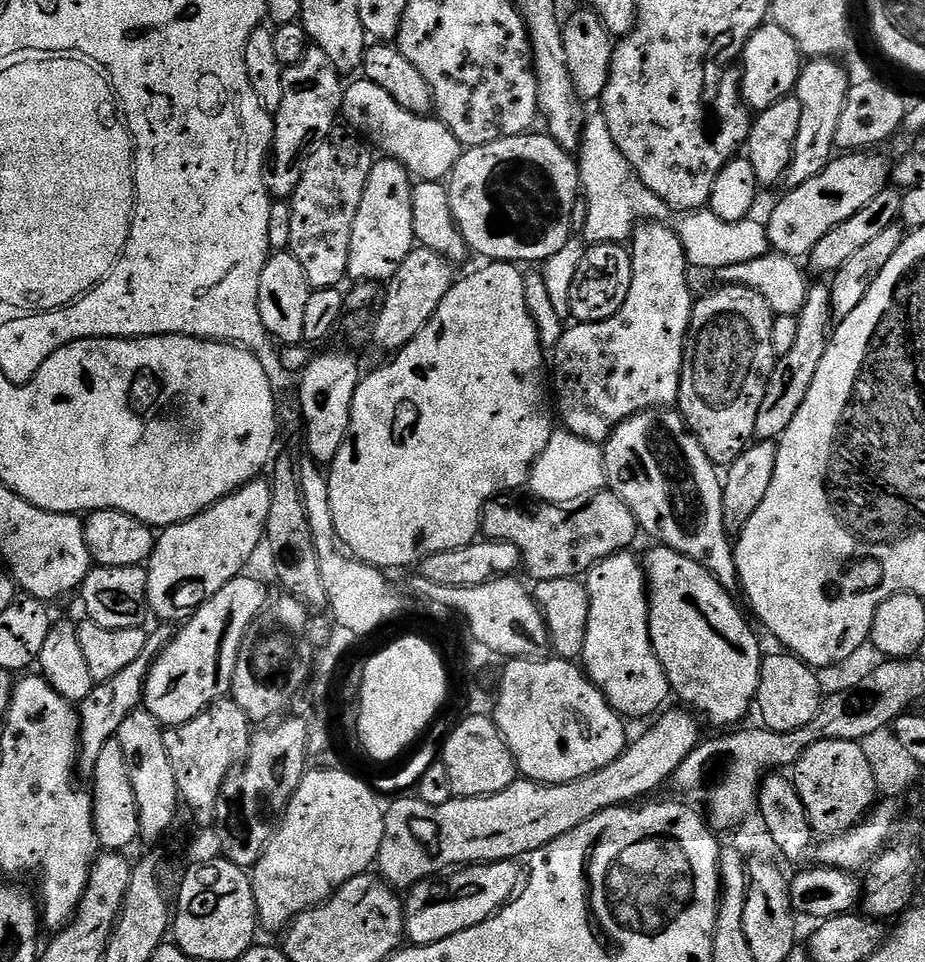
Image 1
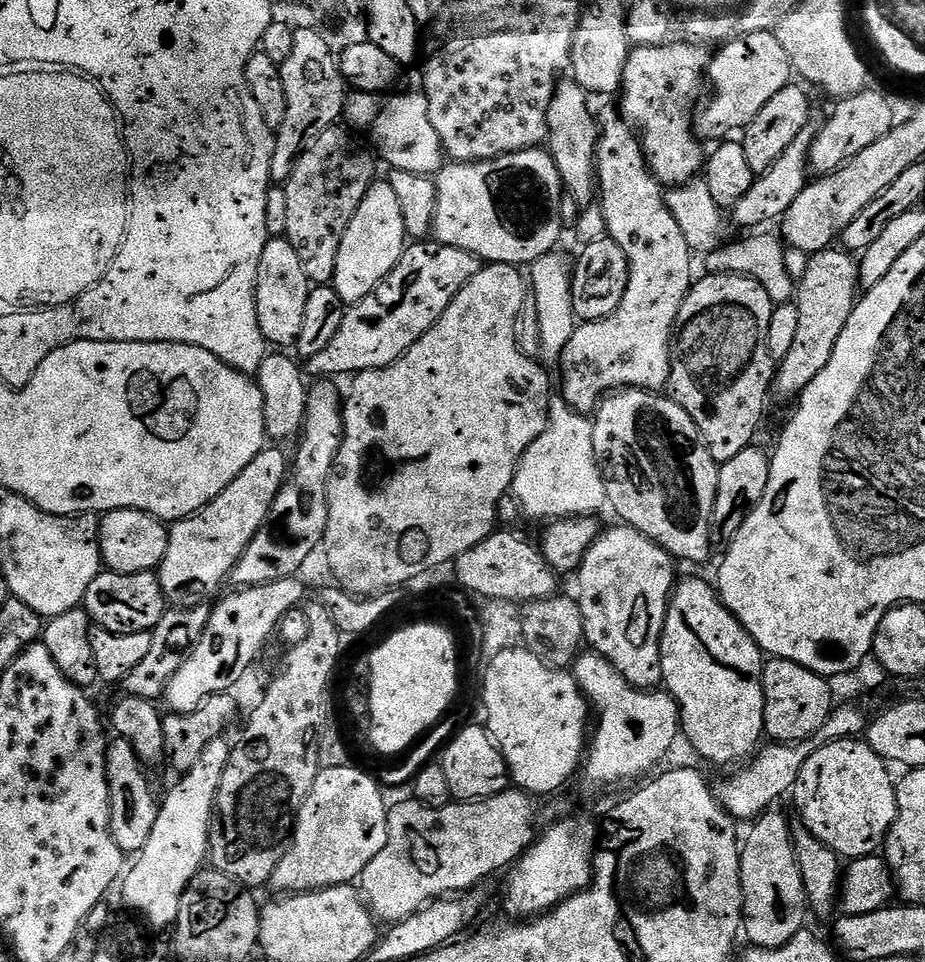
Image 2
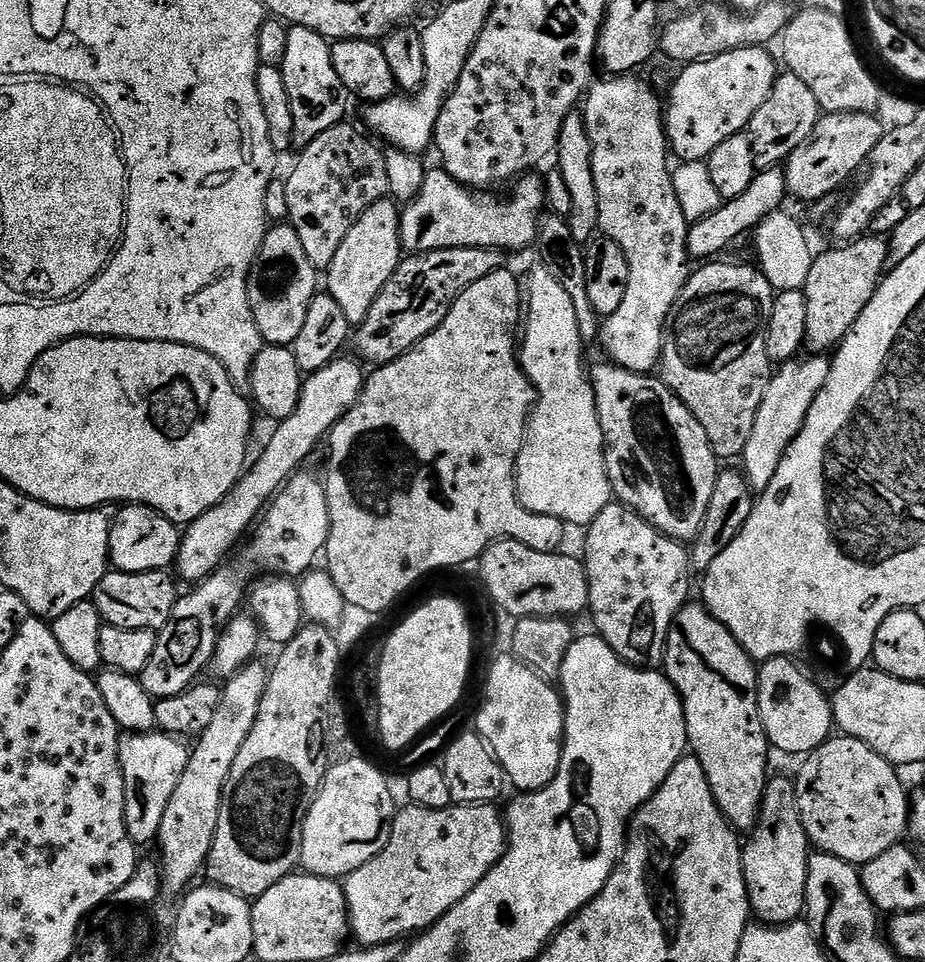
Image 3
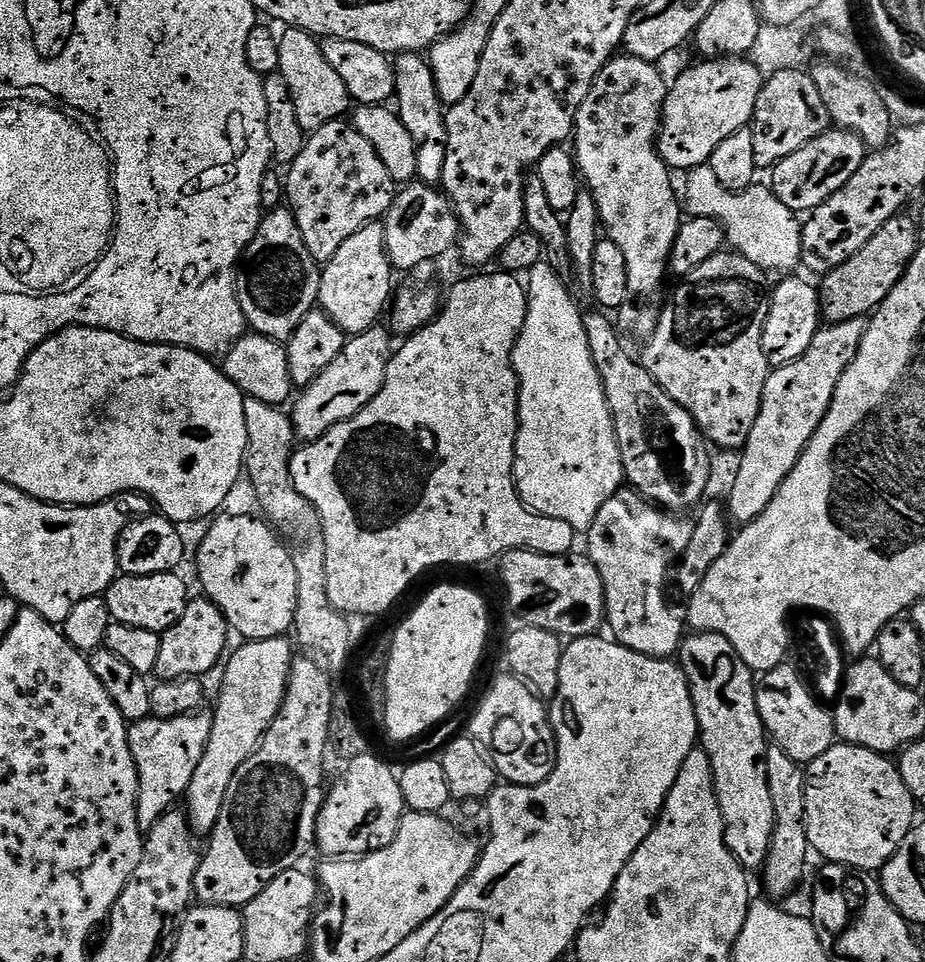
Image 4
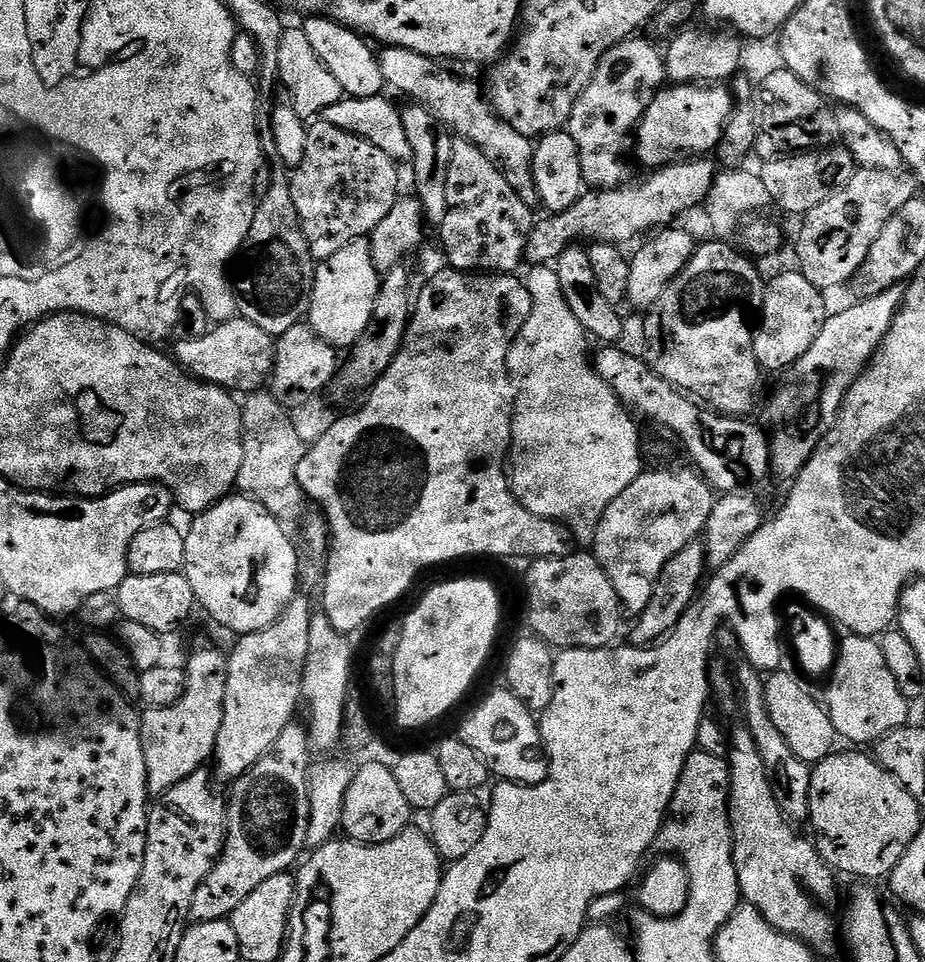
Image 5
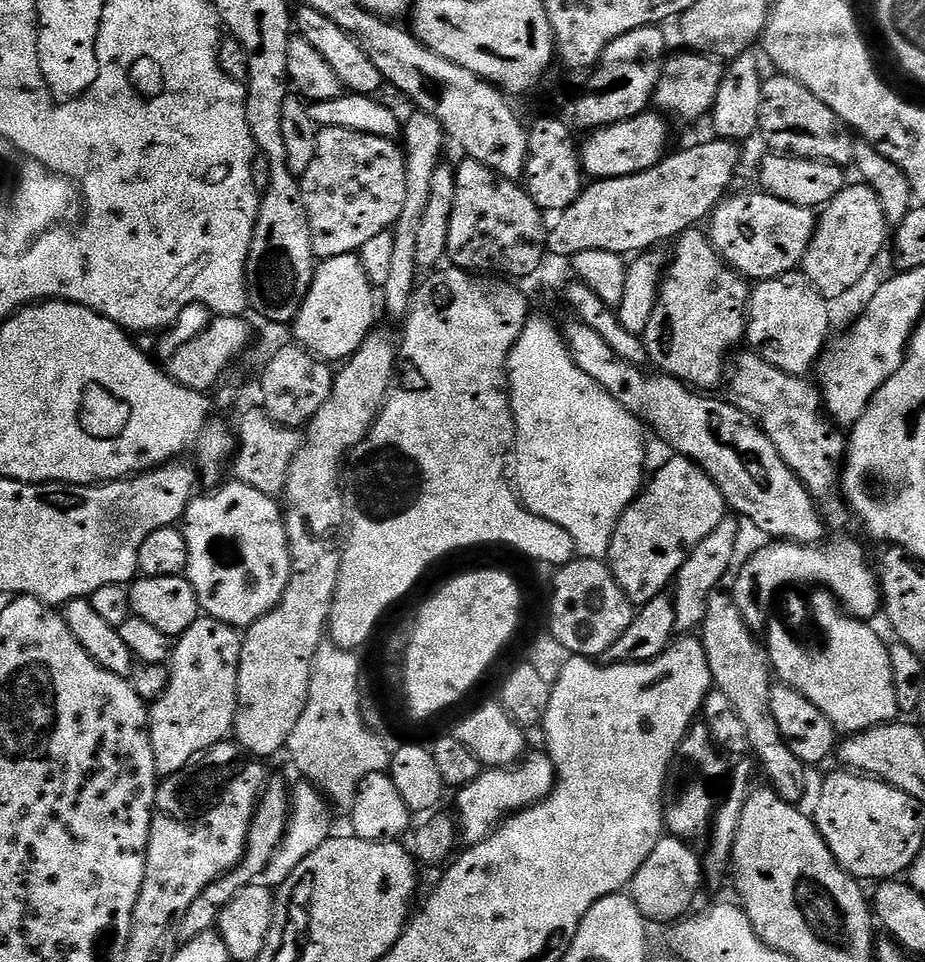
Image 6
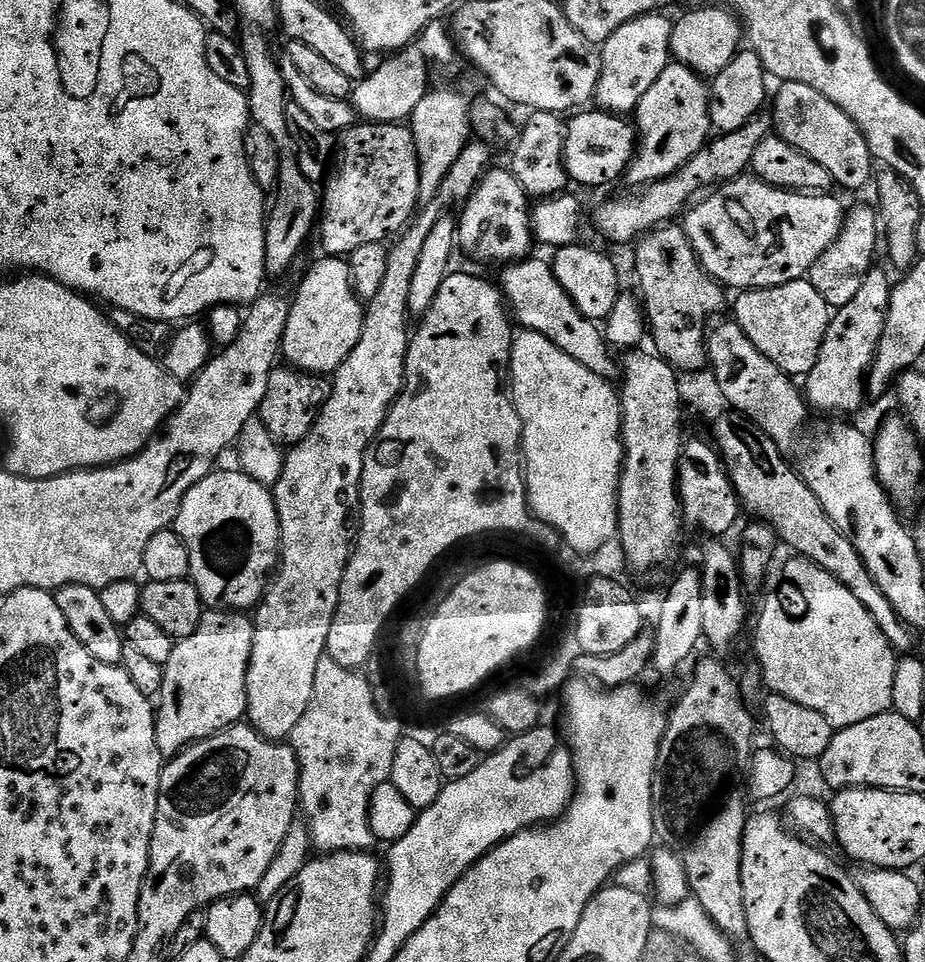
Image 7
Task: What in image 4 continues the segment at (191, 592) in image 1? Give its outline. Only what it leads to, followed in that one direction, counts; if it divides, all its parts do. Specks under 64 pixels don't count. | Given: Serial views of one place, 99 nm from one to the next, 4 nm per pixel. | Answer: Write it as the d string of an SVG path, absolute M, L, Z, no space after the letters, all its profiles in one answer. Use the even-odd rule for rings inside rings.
M377 326L345 339L342 354L338 354L338 358L334 358L334 362L330 362L330 366L326 366L326 370L322 370L322 374L318 374L318 378L309 383L291 405L290 415L297 441L317 440L338 422L354 418L354 414L358 414L374 399L378 390L382 390L386 370L392 360L392 340L393 333L384 326Z

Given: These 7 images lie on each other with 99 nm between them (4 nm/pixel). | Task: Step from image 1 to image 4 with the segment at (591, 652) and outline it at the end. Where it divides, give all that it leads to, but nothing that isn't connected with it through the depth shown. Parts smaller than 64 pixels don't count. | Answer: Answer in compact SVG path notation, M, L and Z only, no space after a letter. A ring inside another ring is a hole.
M621 490L608 499L602 510L598 510L598 518L594 518L586 533L588 539L586 555L594 562L602 578L606 598L604 615L607 627L609 629L612 627L611 635L616 643L638 654L652 656L656 660L675 657L679 653L680 642L686 635L685 609L671 608L668 605L668 596L664 593L664 587L670 584L670 569L674 561L684 553L686 546L690 546L693 521L684 519L688 518L653 504L651 500L644 499L635 491Z

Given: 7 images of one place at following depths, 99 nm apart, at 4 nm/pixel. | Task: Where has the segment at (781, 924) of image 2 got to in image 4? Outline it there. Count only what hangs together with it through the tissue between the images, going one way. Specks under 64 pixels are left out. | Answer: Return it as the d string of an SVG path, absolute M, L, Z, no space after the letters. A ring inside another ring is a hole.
M769 747L766 758L766 782L770 786L770 802L774 802L774 830L768 856L764 860L762 875L764 888L769 897L788 896L800 884L804 876L804 863L810 857L808 835L804 829L806 814L806 772L794 762L786 750Z

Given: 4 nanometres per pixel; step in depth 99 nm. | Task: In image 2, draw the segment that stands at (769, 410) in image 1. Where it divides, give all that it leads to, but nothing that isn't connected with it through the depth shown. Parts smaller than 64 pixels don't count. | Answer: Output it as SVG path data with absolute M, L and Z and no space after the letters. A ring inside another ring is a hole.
M833 246L825 252L815 253L809 260L812 261L805 266L804 277L799 277L798 291L794 297L798 310L794 347L775 369L770 393L773 401L795 401L804 388L814 382L816 375L826 370L826 362L830 362L830 354L834 354L834 346L838 346L838 338L842 338L842 330L846 330L846 322L850 322L850 314L856 308L861 291L860 266L853 253Z

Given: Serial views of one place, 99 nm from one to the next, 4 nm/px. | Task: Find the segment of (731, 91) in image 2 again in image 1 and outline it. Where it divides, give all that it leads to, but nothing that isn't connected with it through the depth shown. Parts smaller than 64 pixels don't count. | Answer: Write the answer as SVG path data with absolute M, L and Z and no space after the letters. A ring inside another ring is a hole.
M766 22L761 28L754 30L754 34L744 47L740 87L745 104L749 109L762 113L770 106L774 106L774 102L778 102L783 96L793 95L801 67L800 48L794 42L794 38L786 34L782 26Z

